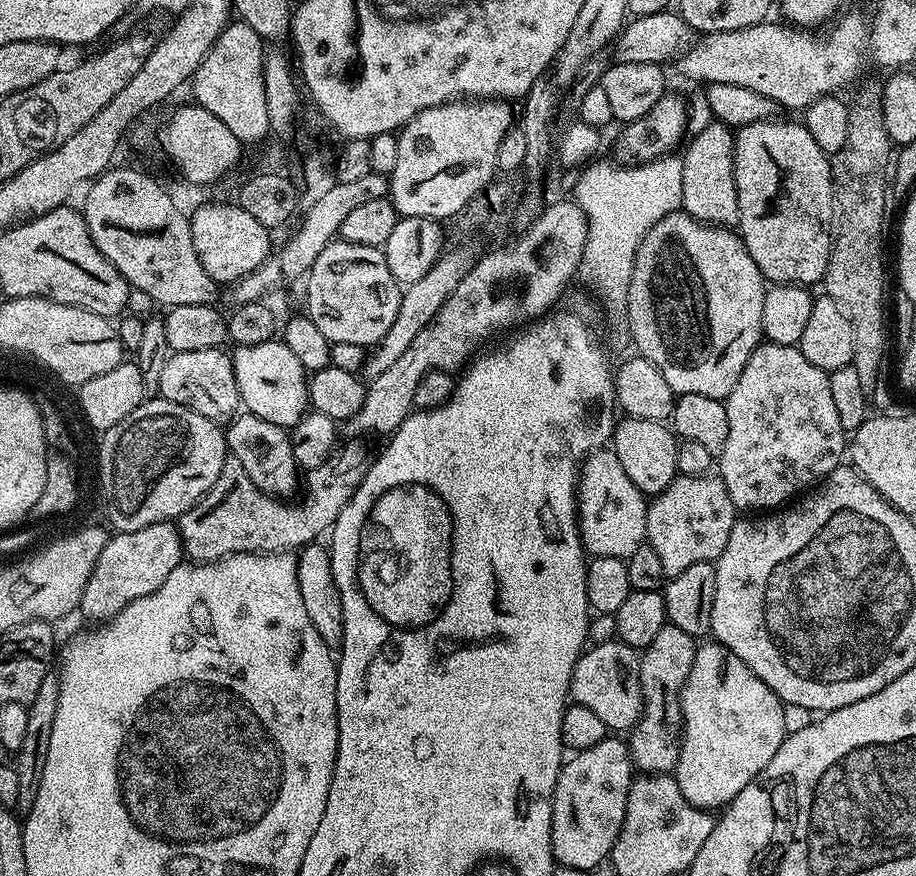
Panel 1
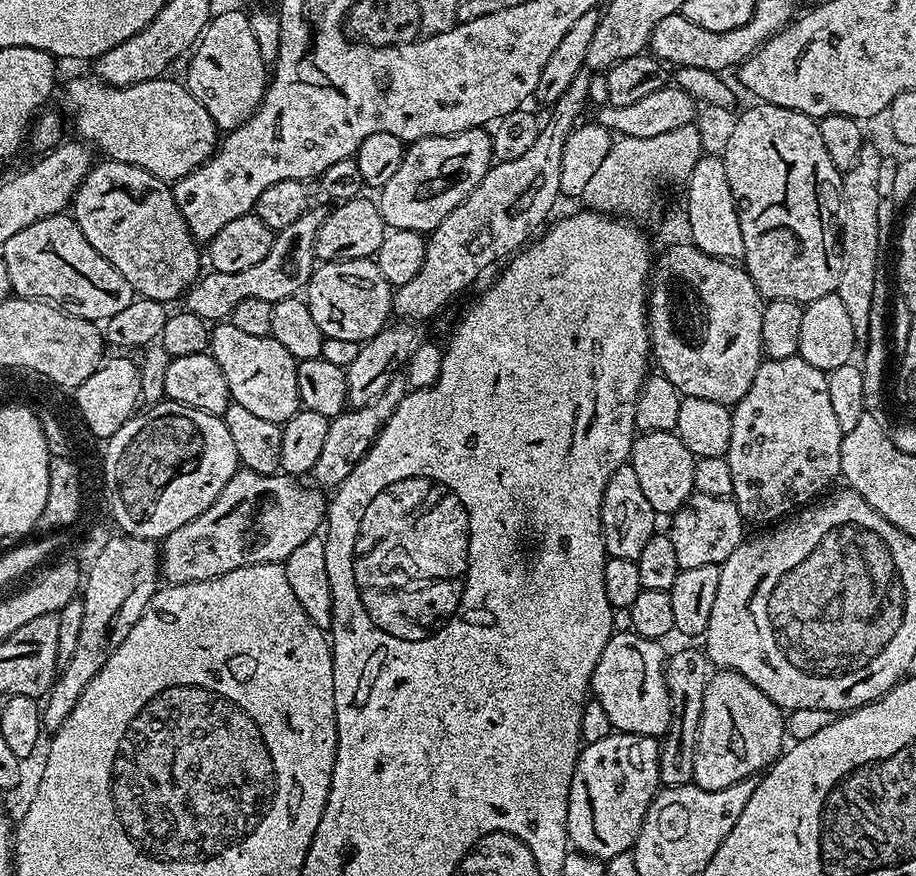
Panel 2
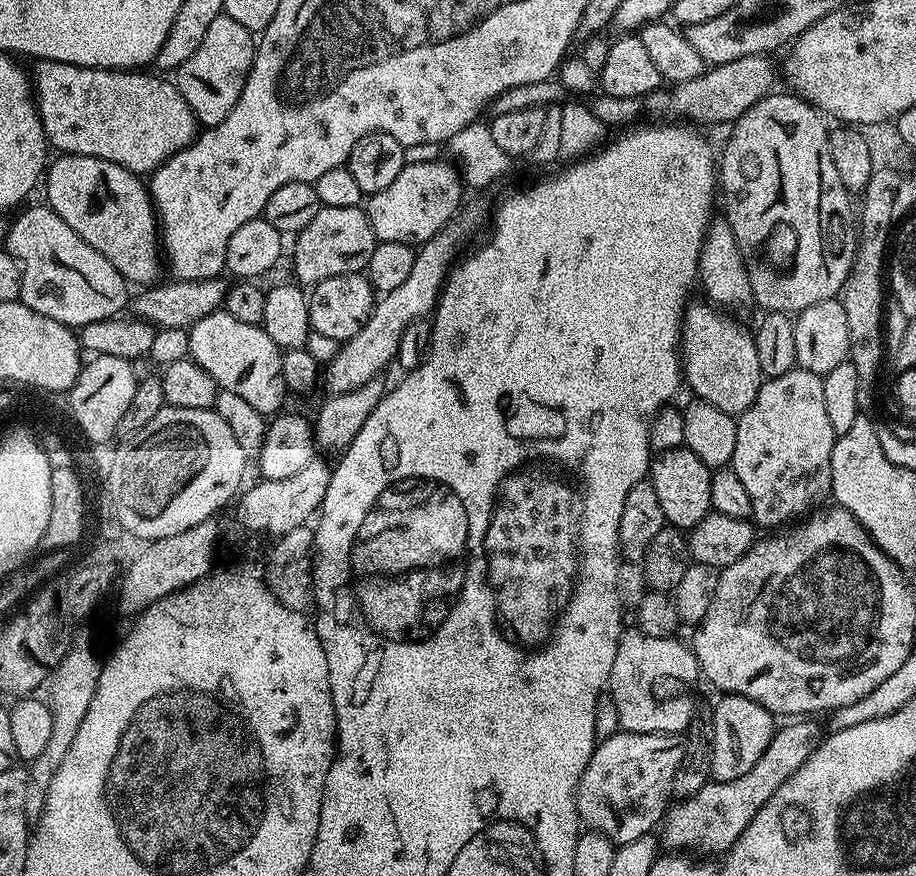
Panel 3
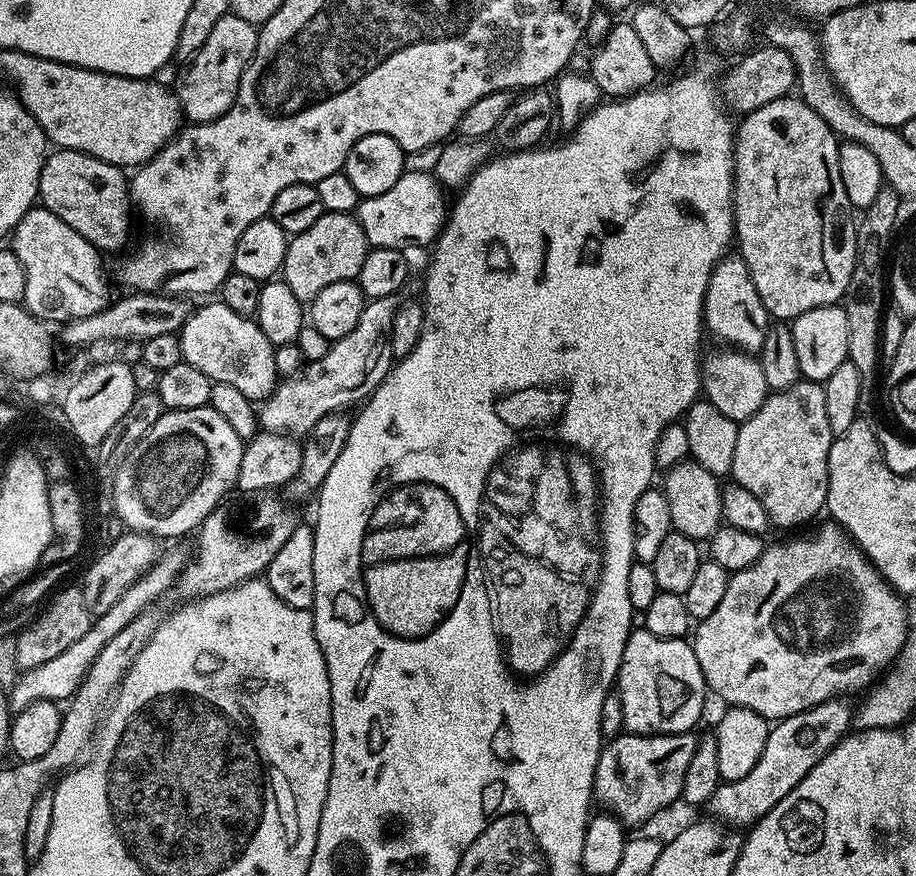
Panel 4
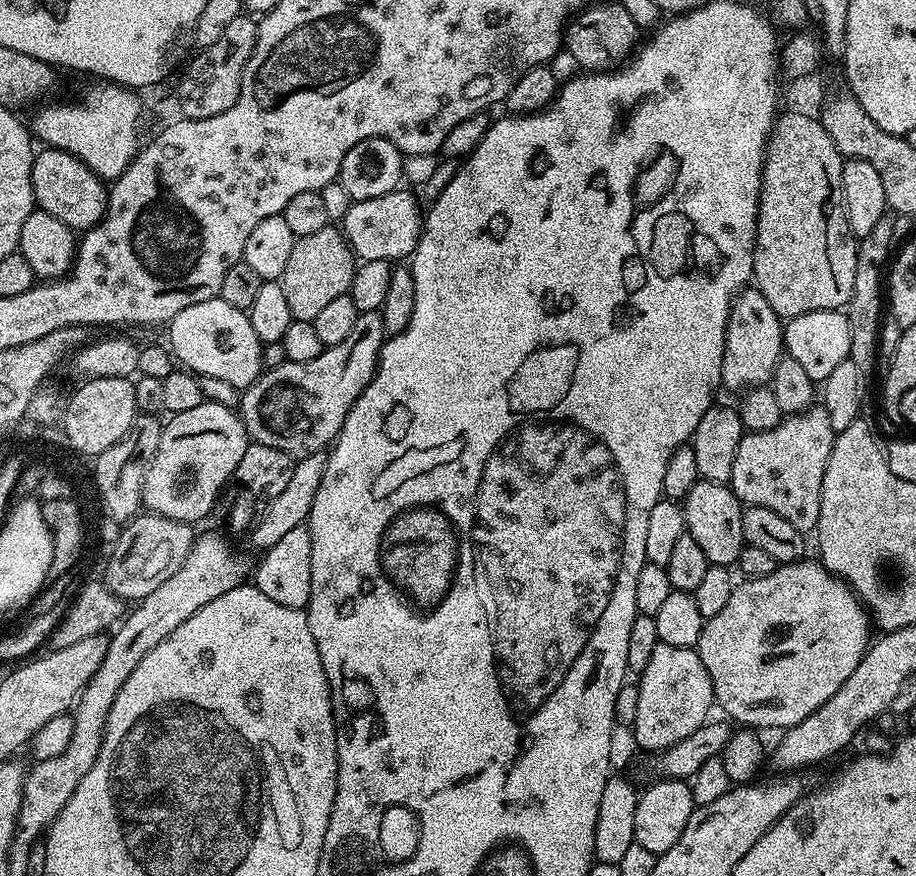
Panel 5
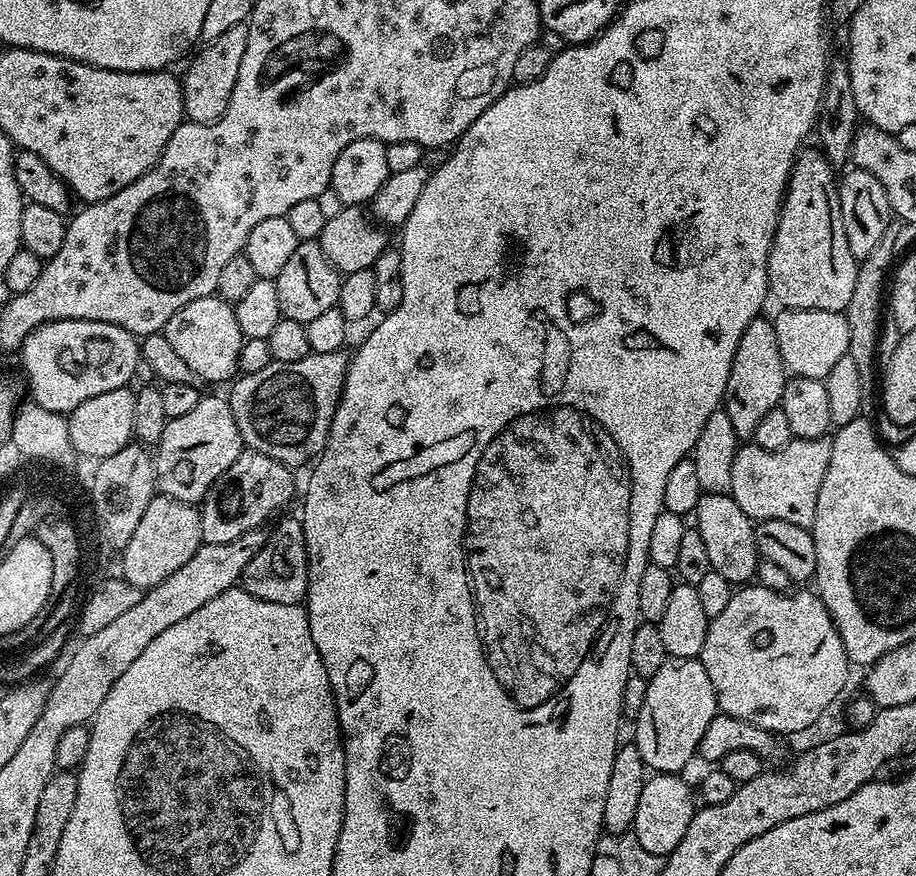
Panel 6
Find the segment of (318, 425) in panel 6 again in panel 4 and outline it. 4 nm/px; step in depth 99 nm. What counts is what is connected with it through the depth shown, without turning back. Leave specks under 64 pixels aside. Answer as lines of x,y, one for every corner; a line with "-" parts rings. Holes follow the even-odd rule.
393,297
368,300
362,310
362,318
358,318
358,326
350,330
341,340
329,343
326,358
305,363
295,374
281,379
274,391
262,401
258,408
258,424
265,432
273,432
279,436
303,438
308,435
318,422
333,413
343,413
351,404
359,405
372,395
372,391
384,381
386,374
391,372
394,357
388,347
388,331
392,328
394,311

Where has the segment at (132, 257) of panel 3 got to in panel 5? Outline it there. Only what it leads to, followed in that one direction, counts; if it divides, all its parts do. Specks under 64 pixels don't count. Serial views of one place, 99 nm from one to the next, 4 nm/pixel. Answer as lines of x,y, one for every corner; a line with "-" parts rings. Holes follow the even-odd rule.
44,146
33,155
32,199
35,207
58,218
58,222
66,227
73,230
96,227
104,217
104,211
108,209
108,194
105,181
74,154

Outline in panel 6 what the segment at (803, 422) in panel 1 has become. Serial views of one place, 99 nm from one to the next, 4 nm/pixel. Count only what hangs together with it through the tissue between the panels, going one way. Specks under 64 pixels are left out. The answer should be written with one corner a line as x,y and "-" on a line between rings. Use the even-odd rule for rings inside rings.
793,438
780,450
762,450
754,442
744,442
734,454
734,470
730,477
731,496
753,522
777,520
794,522
794,526
811,529
814,514
818,510
818,490
822,490
822,478
826,478
826,466
830,466
831,439
797,440

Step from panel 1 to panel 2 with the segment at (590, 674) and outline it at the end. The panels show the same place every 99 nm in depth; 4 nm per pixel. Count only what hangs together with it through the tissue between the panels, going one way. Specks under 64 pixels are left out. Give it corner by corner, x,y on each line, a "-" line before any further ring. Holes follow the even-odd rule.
625,630
613,631
612,637
606,642
598,662
594,666
592,675
591,695
606,710
613,729
617,732
629,732
639,736
663,737
672,721
672,707
670,706
670,694
664,677
664,665
666,663
666,651
660,640
651,640
638,633

